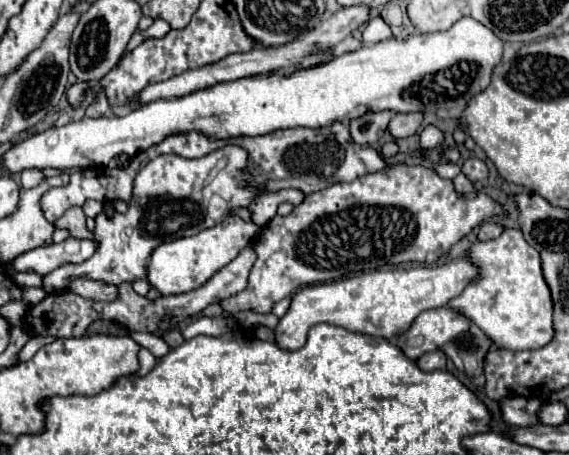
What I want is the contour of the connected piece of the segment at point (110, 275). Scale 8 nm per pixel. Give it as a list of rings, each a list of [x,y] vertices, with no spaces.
[[[227,145],[201,159],[159,155],[135,177],[127,213],[105,215],[105,211],[101,211],[95,217],[95,255],[81,265],[57,267],[43,277],[43,289],[47,293],[53,293],[53,289],[63,291],[69,281],[79,277],[107,285],[147,281],[147,261],[151,257],[151,249],[167,241],[191,237],[221,223],[231,211],[251,205],[261,191],[263,185],[255,185],[255,181],[247,177],[247,153],[243,153],[237,145]]]

